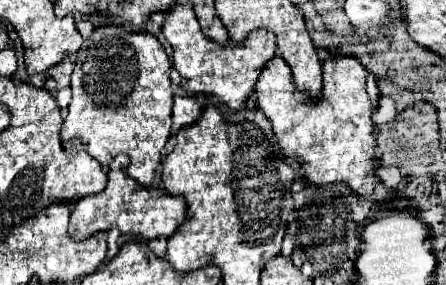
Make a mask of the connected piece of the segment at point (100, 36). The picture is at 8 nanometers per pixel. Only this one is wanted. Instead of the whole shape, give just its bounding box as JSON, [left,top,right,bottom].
[62,26,173,186]

